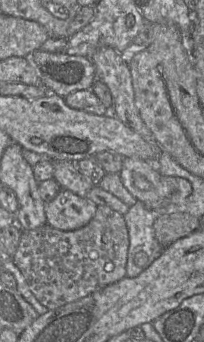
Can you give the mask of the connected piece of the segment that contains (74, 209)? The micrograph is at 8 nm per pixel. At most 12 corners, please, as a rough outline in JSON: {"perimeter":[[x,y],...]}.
{"perimeter":[[61,189],[45,203],[47,224],[63,231],[90,222],[87,197]]}

